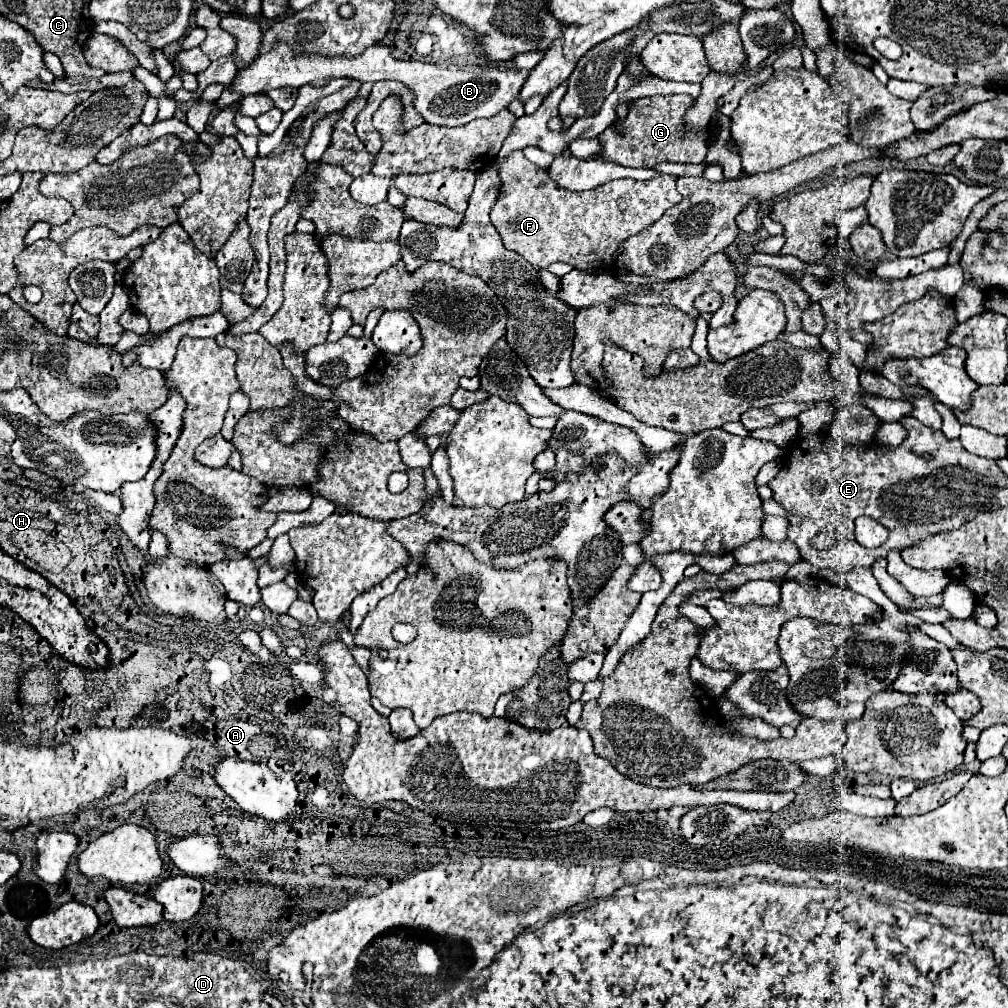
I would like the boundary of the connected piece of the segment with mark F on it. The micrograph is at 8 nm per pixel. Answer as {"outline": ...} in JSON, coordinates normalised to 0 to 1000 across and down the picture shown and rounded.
{"outline":[[[516,149],[506,151],[494,165],[496,171],[496,192],[492,196],[492,202],[486,210],[488,222],[492,224],[500,246],[514,250],[520,258],[524,258],[532,266],[544,266],[548,260],[562,260],[571,268],[601,268],[607,262],[607,254],[615,240],[621,236],[637,230],[663,206],[675,200],[675,192],[671,188],[671,177],[669,175],[651,175],[647,179],[605,179],[597,185],[591,185],[581,190],[565,190],[558,185],[554,185],[544,169],[534,167],[526,159],[520,157]]]}

